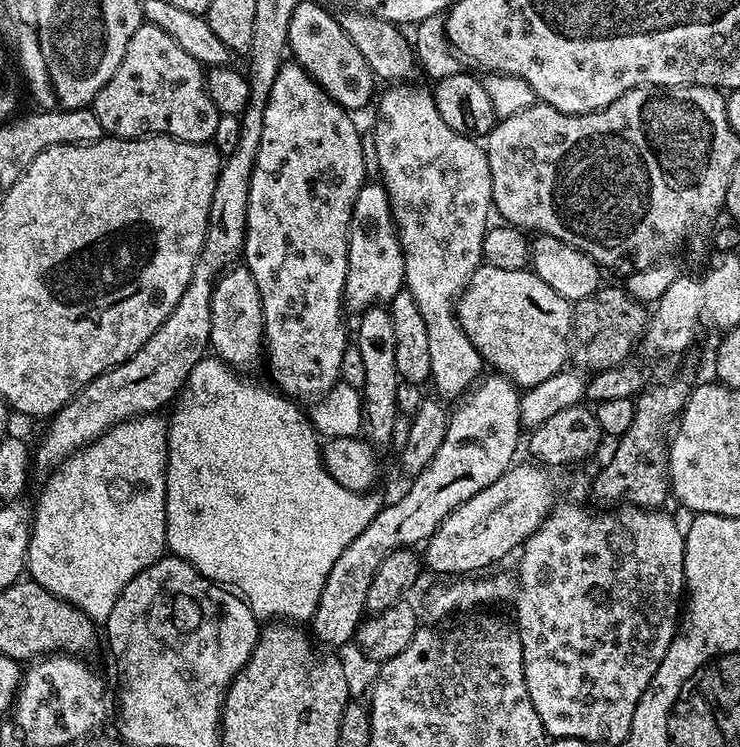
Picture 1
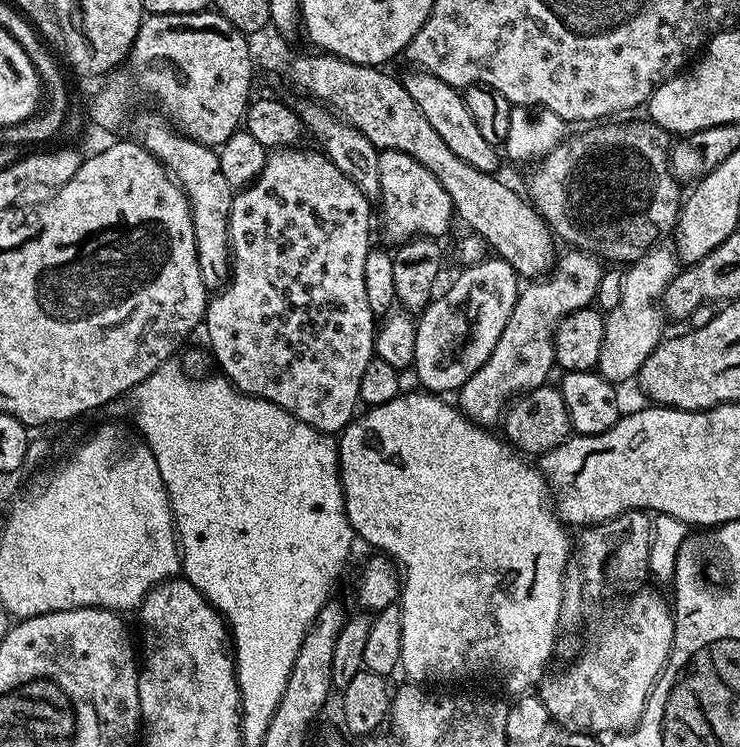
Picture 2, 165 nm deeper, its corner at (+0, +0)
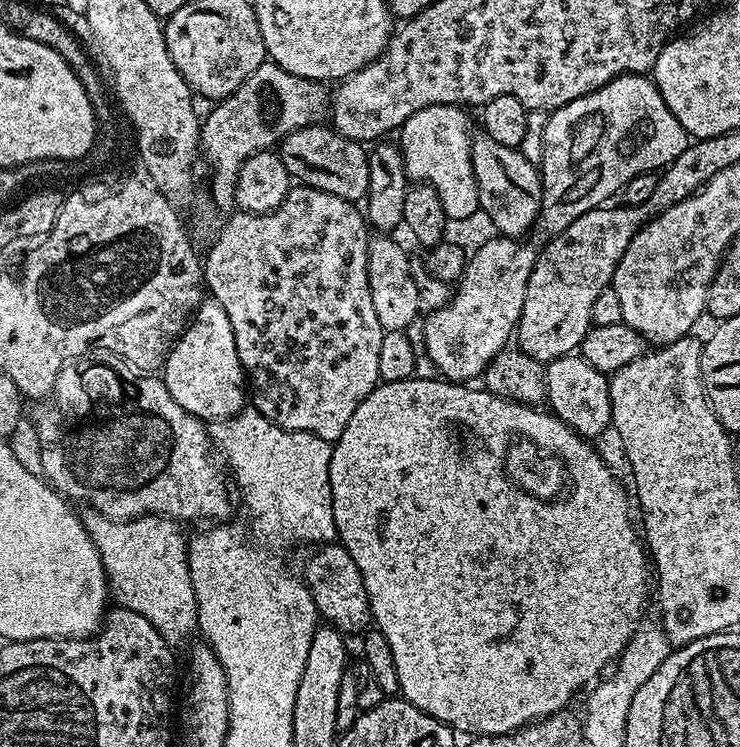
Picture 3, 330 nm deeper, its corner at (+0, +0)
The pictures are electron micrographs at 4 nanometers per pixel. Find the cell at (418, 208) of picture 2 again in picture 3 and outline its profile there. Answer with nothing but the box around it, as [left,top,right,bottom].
[398,104,480,221]

